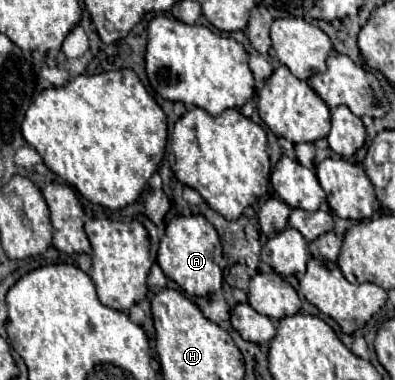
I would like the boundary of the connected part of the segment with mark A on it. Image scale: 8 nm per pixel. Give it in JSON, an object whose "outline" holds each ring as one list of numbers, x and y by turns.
{"outline":[[177,216,167,224,165,236,161,238,161,244,159,244,157,264,161,266,163,274,167,278,171,278,185,294,189,294,189,296,209,296,209,294,213,294,221,288,223,274,221,274,217,260,221,260,221,242,219,242,217,230,203,216]]}

